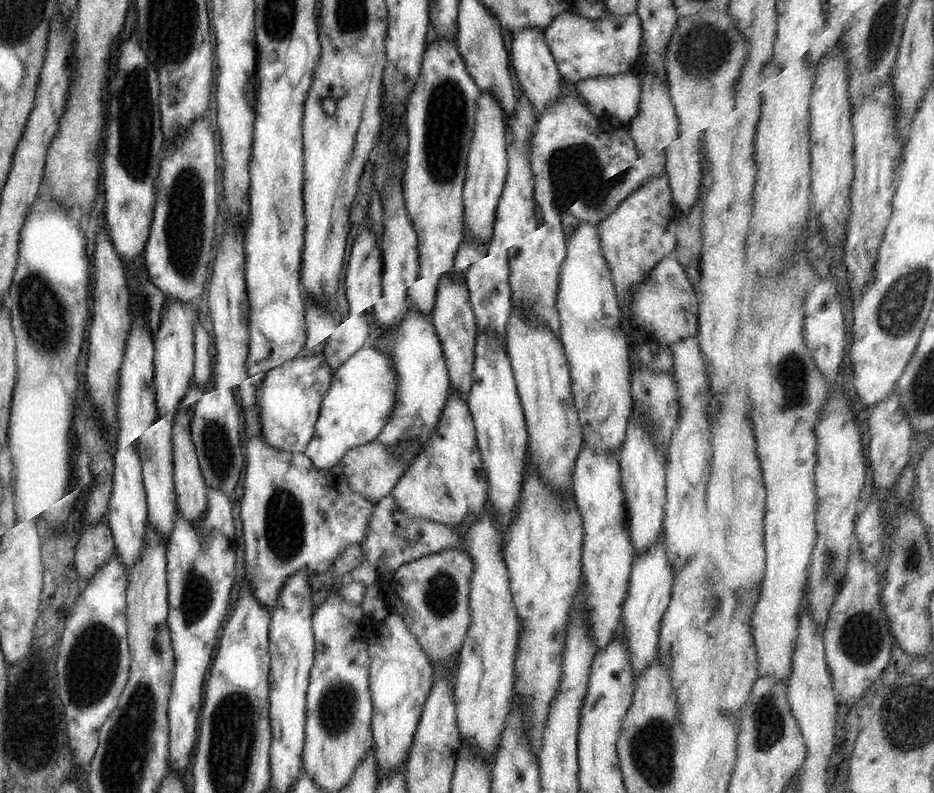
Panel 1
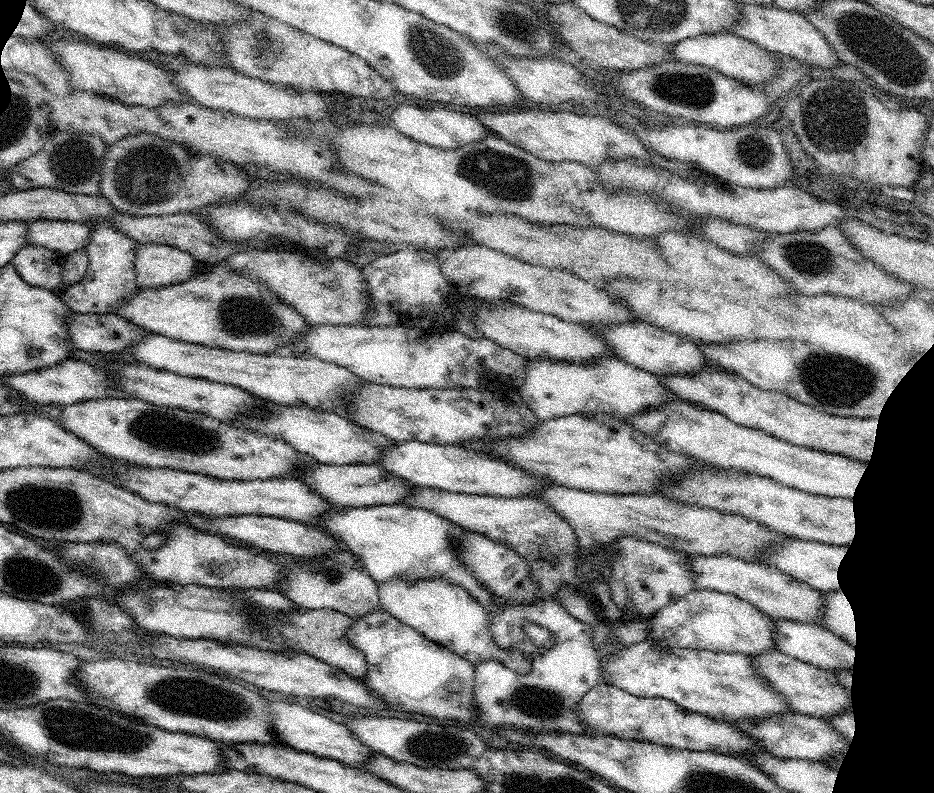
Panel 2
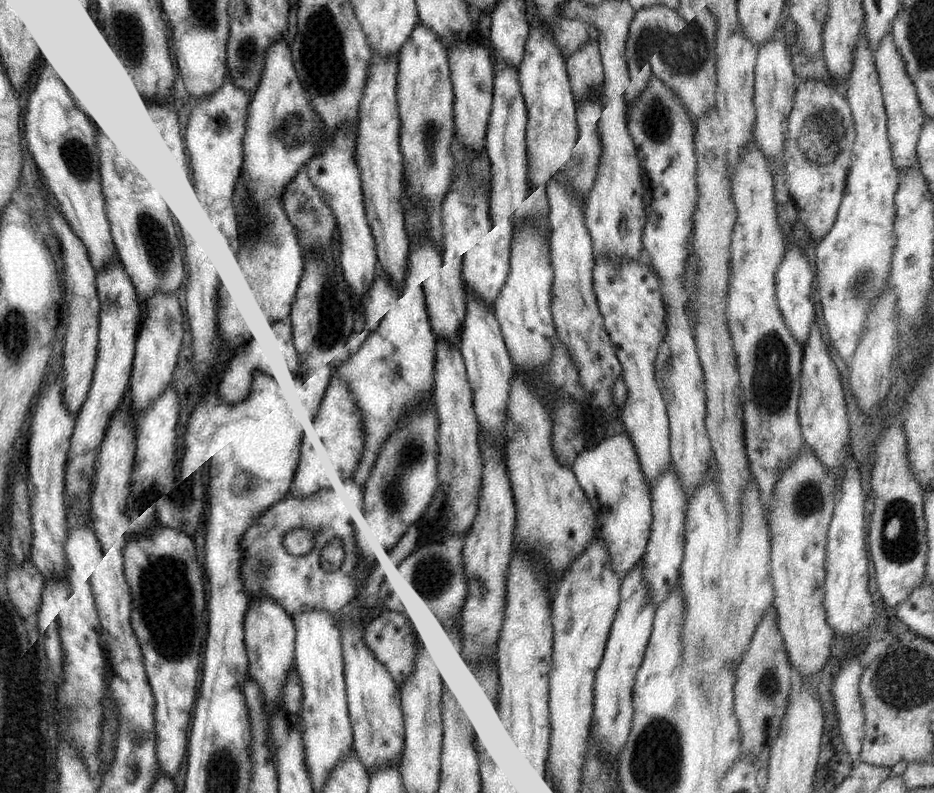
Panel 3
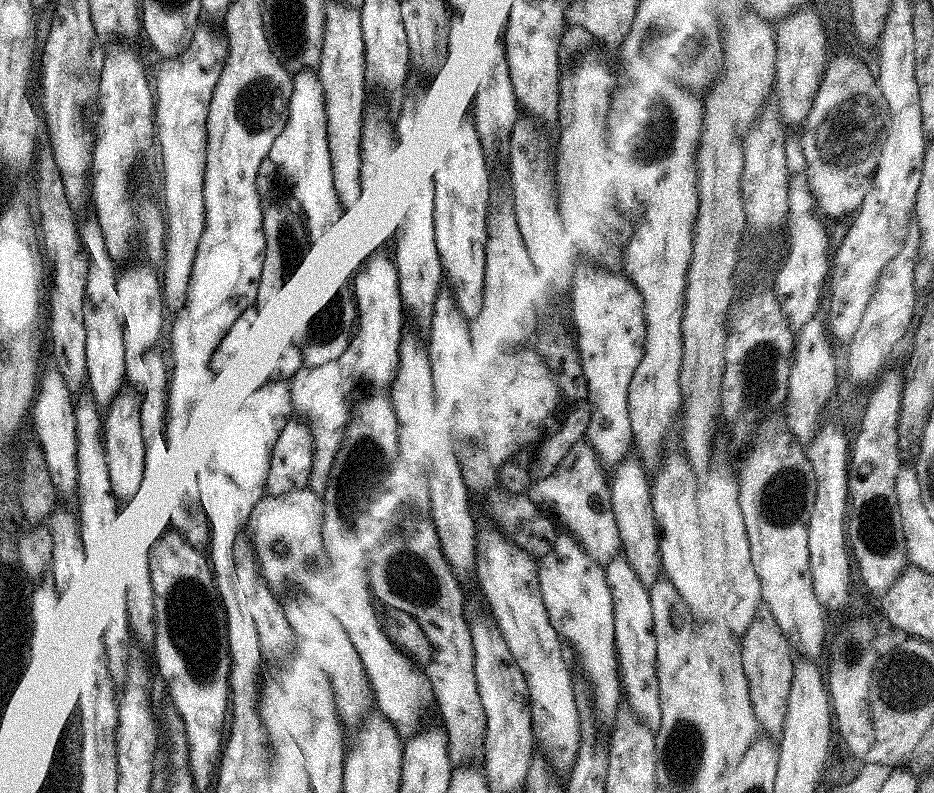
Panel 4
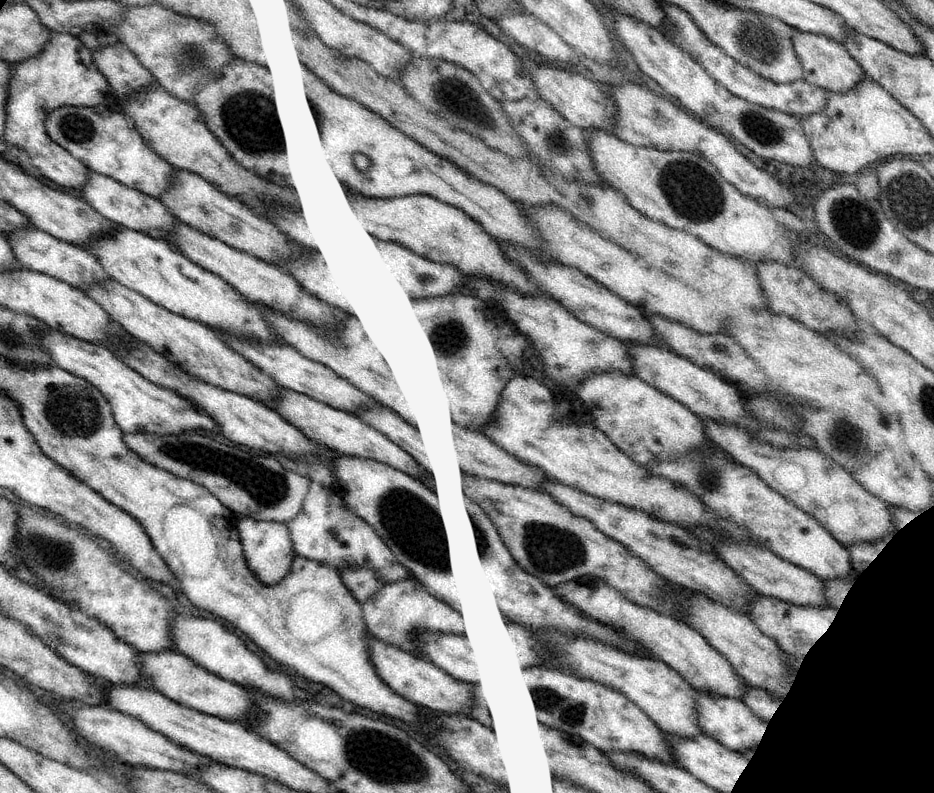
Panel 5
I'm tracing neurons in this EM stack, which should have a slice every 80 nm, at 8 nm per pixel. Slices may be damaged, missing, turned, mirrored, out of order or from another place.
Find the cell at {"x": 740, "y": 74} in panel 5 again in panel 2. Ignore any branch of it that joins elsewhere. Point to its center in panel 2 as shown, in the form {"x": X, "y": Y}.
{"x": 739, "y": 56}

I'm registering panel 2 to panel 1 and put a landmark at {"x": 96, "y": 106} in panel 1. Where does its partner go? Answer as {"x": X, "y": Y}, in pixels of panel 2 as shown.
{"x": 72, "y": 769}

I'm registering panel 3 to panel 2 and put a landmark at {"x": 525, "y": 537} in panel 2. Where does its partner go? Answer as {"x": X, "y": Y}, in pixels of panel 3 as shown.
{"x": 443, "y": 502}

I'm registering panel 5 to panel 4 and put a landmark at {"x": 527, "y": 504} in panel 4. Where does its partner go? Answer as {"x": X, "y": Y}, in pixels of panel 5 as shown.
{"x": 552, "y": 403}

